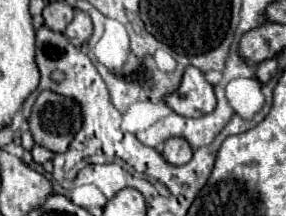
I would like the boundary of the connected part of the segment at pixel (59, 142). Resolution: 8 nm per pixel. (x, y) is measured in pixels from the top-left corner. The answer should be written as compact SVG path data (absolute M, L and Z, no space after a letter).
M42 91L32 107L30 131L36 145L54 153L64 153L82 125L80 107L62 95Z

